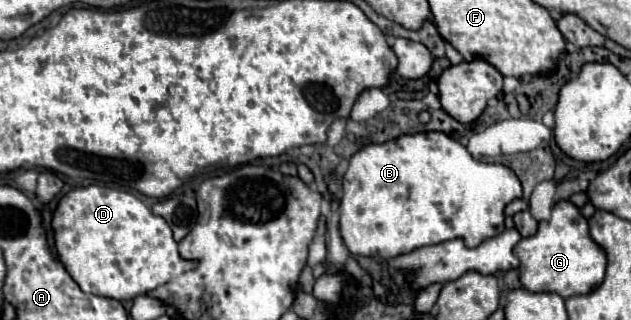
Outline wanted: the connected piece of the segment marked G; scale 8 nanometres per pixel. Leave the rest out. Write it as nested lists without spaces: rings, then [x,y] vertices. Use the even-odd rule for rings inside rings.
[[[558,201],[552,207],[552,217],[538,223],[538,233],[516,245],[516,255],[520,259],[520,283],[532,293],[550,291],[568,299],[572,295],[586,295],[604,281],[606,255],[590,239],[586,219],[570,201]]]

